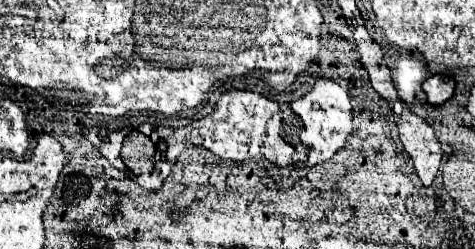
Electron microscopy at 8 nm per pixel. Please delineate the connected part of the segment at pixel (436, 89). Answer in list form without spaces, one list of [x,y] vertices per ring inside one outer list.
[[[444,74],[430,76],[428,80],[424,80],[422,88],[424,88],[430,104],[444,104],[454,94],[454,82],[452,82],[452,78],[448,78]]]

